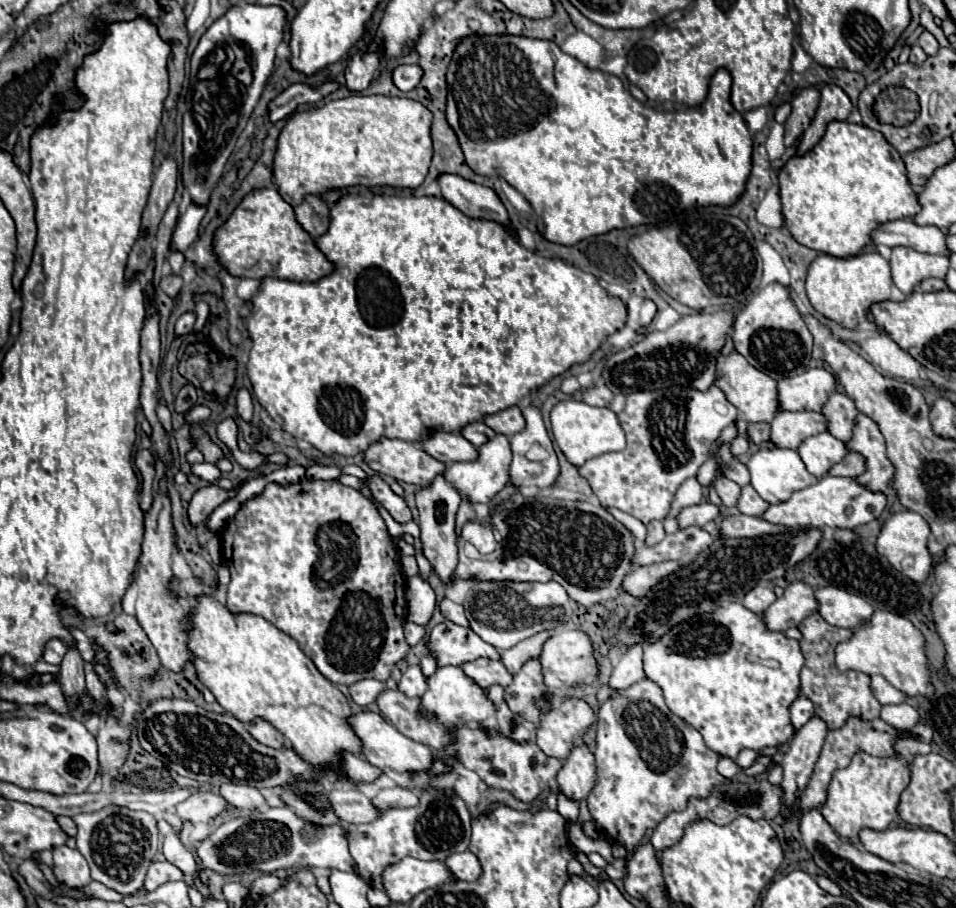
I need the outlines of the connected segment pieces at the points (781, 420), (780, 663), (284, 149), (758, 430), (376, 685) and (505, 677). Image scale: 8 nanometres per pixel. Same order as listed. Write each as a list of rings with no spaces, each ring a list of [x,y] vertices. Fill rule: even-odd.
[[[779,410],[771,420],[771,442],[777,448],[797,450],[799,444],[827,430],[827,420],[819,412],[783,412]]]
[[[743,604],[697,616],[669,630],[655,644],[645,644],[643,664],[647,678],[661,686],[669,710],[697,728],[719,756],[735,760],[743,748],[779,748],[795,734],[789,708],[801,694],[799,672],[805,658],[799,642],[769,632],[761,616]]]
[[[347,96],[331,100],[321,108],[301,110],[289,116],[277,138],[277,150],[273,158],[273,182],[285,202],[297,206],[305,194],[321,194],[331,188],[345,186],[395,186],[395,188],[417,188],[431,164],[431,112],[409,98],[391,96]]]
[[[759,422],[759,424],[749,424],[747,432],[749,432],[749,436],[751,436],[751,440],[753,440],[755,444],[767,442],[767,444],[773,448],[773,444],[769,442],[769,424],[765,424],[765,422]]]
[[[365,678],[365,680],[359,680],[349,686],[349,694],[351,694],[353,702],[359,706],[367,706],[367,704],[375,702],[375,698],[381,690],[383,690],[383,682],[375,680],[375,678]]]
[[[477,658],[473,662],[465,662],[465,664],[461,664],[461,670],[481,688],[487,688],[491,684],[507,686],[513,680],[513,676],[505,670],[505,666],[501,662],[491,660],[491,658]]]

